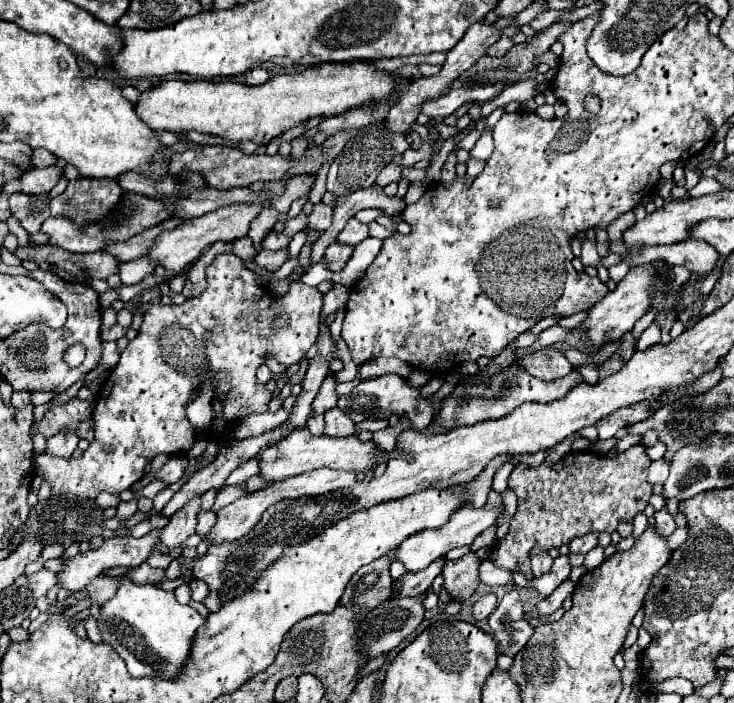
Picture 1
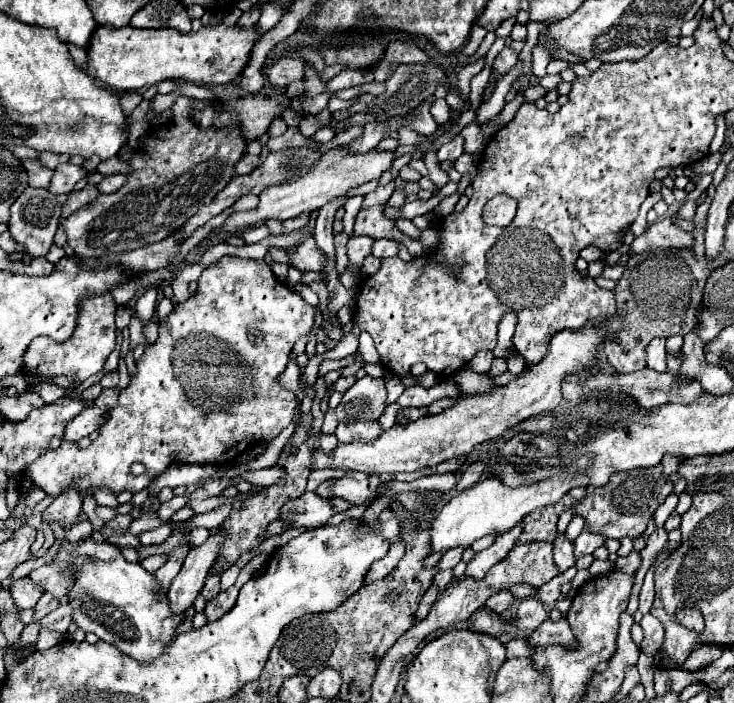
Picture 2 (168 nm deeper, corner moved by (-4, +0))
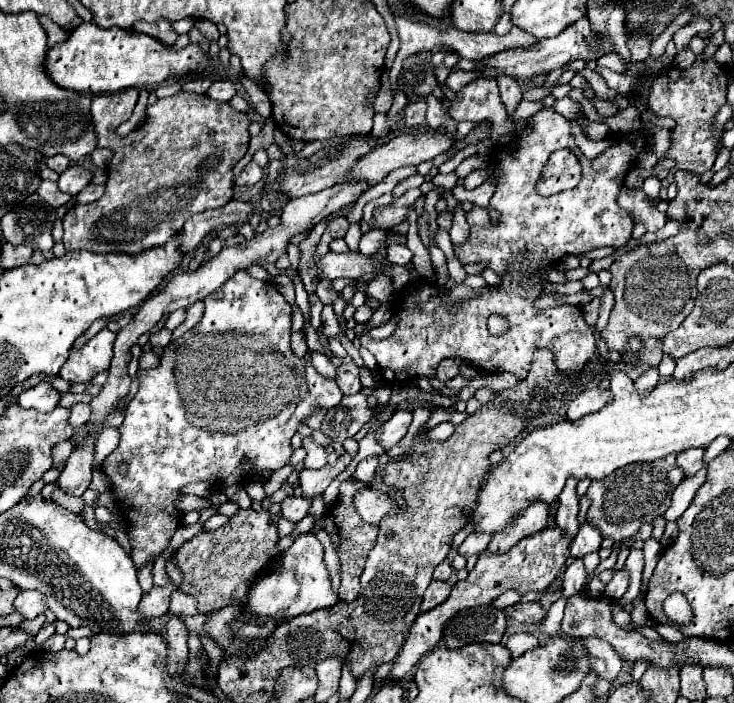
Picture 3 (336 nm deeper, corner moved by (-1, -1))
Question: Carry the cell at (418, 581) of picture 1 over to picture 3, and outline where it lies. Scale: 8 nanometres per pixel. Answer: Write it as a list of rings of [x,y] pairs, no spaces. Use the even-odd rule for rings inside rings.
[[[469,534],[457,552],[459,552],[461,556],[465,556],[465,558],[469,558],[469,556],[473,556],[473,554],[481,554],[481,552],[487,548],[489,540],[491,540],[491,536]]]

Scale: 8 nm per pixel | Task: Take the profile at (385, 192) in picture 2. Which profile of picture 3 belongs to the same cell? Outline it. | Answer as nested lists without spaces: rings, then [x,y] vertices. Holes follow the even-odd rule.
[[[349,224],[349,230],[345,234],[345,242],[347,242],[347,246],[349,246],[351,252],[357,252],[359,238],[361,238],[361,226],[359,224]]]

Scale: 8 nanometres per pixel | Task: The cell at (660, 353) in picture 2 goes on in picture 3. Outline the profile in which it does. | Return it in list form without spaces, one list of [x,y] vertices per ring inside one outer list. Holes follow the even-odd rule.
[[[651,366],[649,370],[645,370],[645,372],[637,378],[635,388],[637,388],[639,392],[647,392],[647,388],[653,388],[653,386],[659,382],[659,378],[661,378],[661,374],[659,374],[657,366]]]

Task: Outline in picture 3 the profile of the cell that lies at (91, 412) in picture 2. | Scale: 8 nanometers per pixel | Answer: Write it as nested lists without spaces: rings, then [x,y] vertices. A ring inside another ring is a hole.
[[[75,404],[75,406],[71,406],[69,424],[71,424],[73,428],[81,428],[81,426],[87,424],[89,416],[91,416],[91,406],[89,406],[89,404]]]

